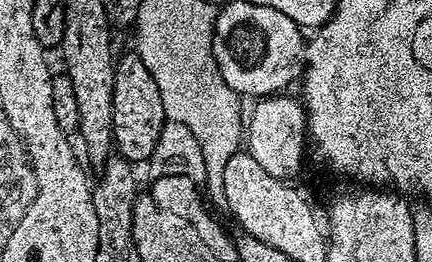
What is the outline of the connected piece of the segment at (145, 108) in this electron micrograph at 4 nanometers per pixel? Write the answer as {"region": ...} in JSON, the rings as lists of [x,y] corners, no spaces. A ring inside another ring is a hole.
{"region":[[[129,53],[122,59],[120,56],[113,69],[113,142],[116,154],[134,165],[148,164],[155,153],[165,120],[163,97],[159,97],[159,85],[155,85],[151,69],[143,65],[136,53]]]}

